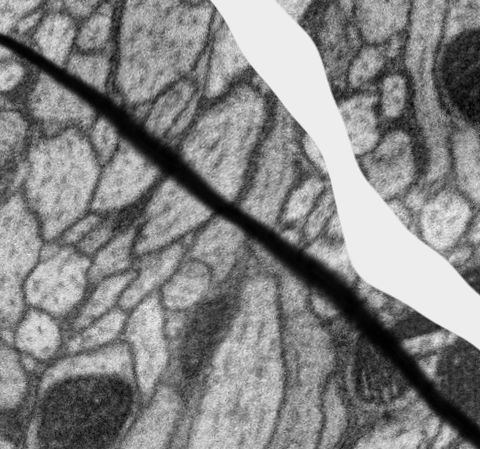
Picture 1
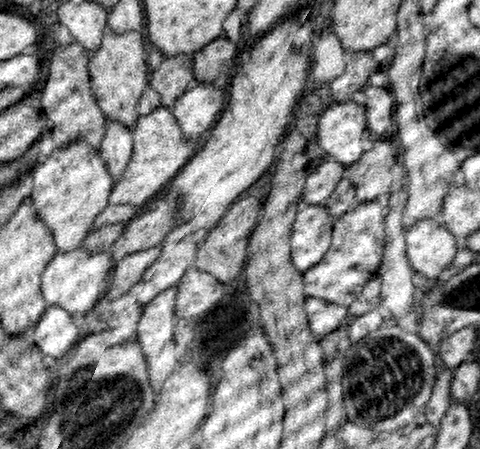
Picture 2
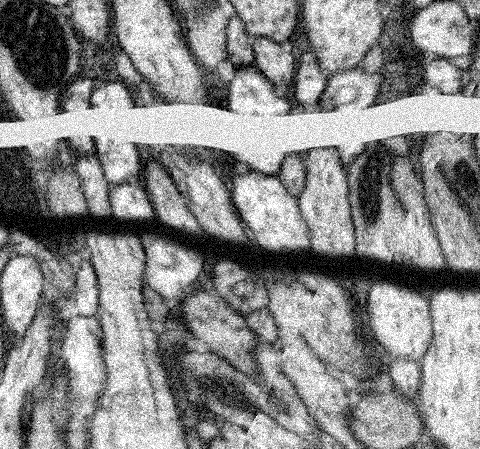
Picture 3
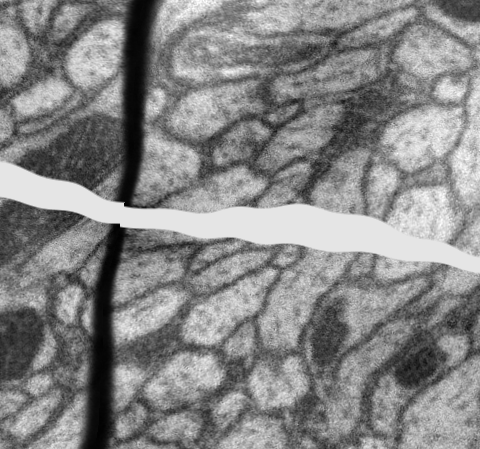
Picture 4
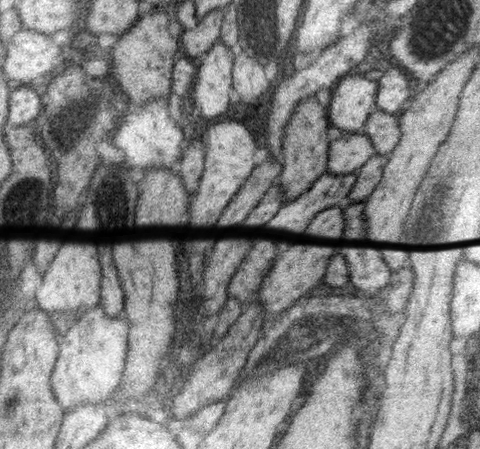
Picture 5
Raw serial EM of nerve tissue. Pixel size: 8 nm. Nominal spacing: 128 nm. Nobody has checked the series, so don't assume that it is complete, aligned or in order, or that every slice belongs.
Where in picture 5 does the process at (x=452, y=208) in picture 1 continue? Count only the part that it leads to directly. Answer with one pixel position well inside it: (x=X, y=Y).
(x=473, y=296)

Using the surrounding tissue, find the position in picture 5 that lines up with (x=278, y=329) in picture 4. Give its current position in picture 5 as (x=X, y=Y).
(x=157, y=171)

